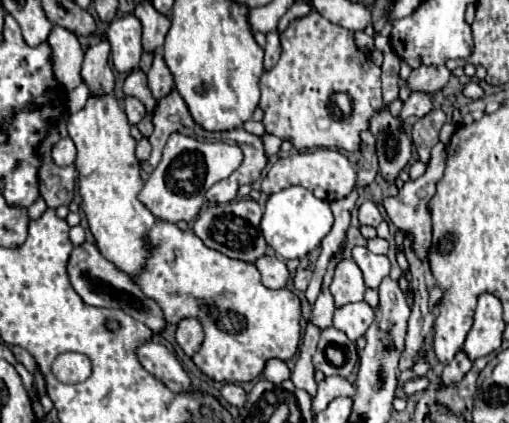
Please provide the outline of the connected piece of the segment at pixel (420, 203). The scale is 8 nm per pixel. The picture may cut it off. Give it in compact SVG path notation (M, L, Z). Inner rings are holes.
M439 142L439 144L431 150L431 162L429 162L429 166L427 166L427 172L425 172L421 178L405 182L396 196L387 197L383 200L383 208L387 210L387 216L391 218L391 222L393 222L397 228L401 228L405 234L411 234L411 236L413 236L413 250L415 250L415 254L417 254L423 262L427 262L429 240L431 240L431 222L429 222L427 204L429 204L431 196L435 194L437 180L443 176L445 158L447 158L447 156L445 156L445 144Z

